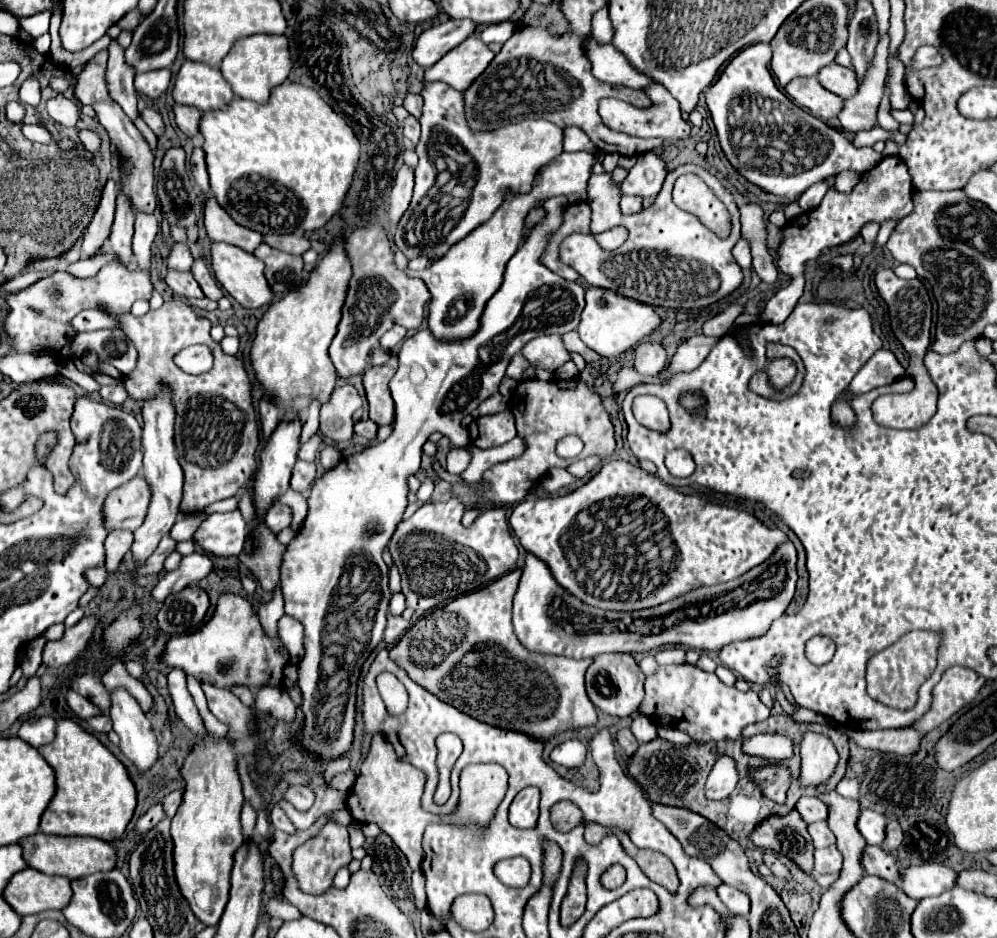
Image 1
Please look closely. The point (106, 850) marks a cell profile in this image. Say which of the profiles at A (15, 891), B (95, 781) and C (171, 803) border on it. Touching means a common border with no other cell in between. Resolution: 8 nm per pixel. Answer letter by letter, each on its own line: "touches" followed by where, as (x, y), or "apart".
A: touches (49, 874)
B: touches (77, 835)
C: apart

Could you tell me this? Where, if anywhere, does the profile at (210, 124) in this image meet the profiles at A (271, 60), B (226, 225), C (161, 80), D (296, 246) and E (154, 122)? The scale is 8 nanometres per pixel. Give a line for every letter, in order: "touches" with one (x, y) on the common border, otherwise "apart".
A: touches (256, 101)
B: touches (232, 217)
C: apart
D: touches (284, 233)
E: apart

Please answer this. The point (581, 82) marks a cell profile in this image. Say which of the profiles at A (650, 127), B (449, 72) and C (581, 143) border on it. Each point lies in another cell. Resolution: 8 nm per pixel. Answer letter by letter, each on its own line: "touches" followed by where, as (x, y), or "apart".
A: touches (635, 107)
B: touches (480, 73)
C: touches (585, 133)

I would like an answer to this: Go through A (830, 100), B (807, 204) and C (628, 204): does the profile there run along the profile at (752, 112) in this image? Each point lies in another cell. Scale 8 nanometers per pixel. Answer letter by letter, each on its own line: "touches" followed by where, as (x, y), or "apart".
A: touches (803, 107)
B: touches (804, 191)
C: apart

